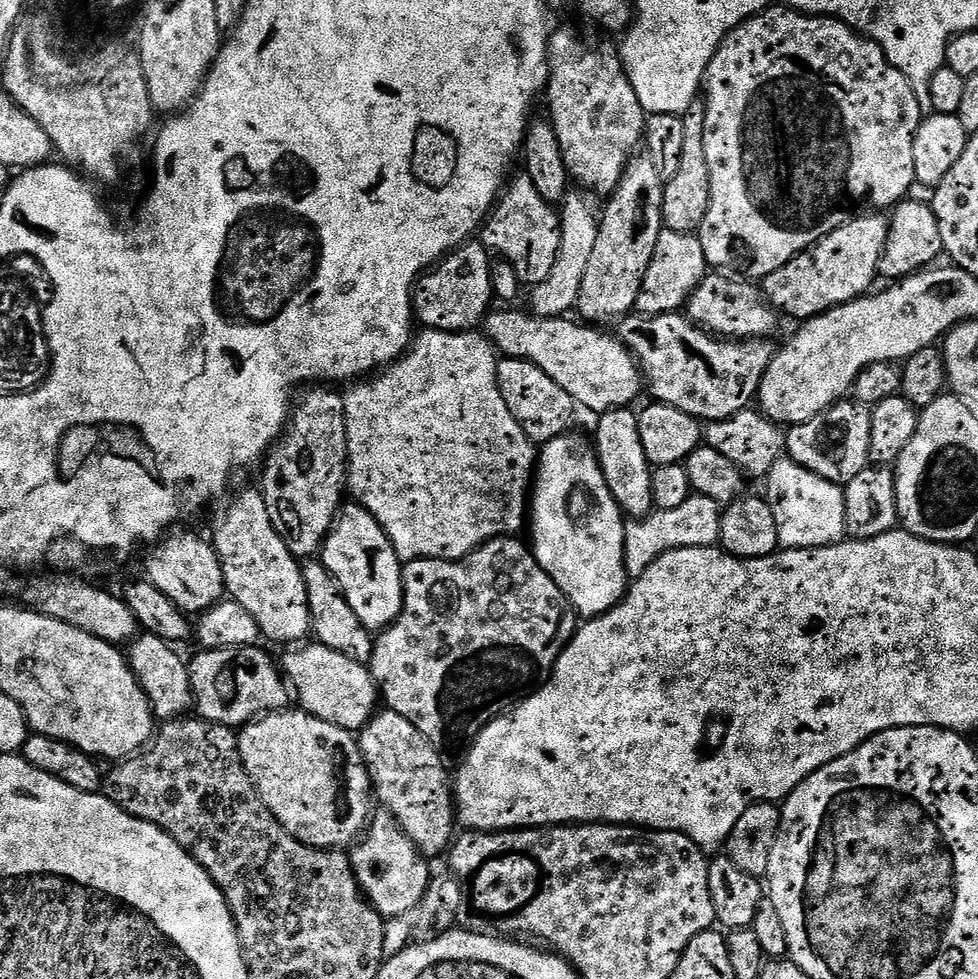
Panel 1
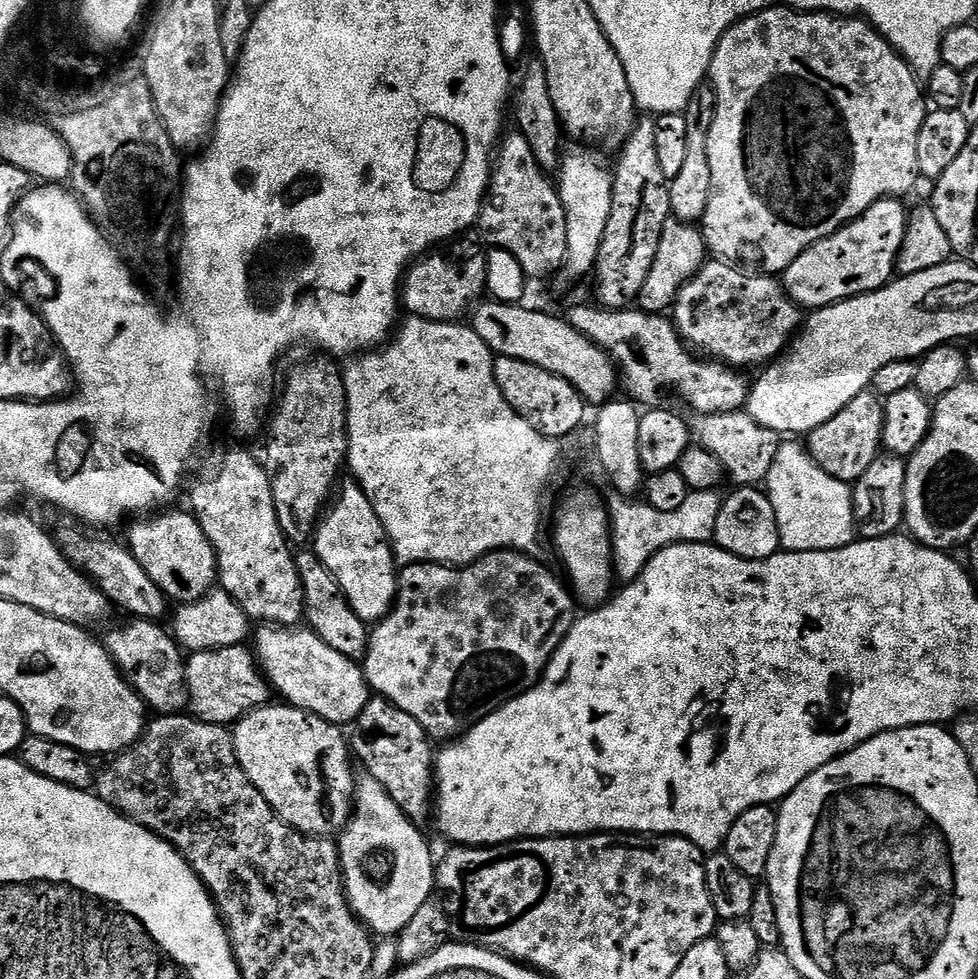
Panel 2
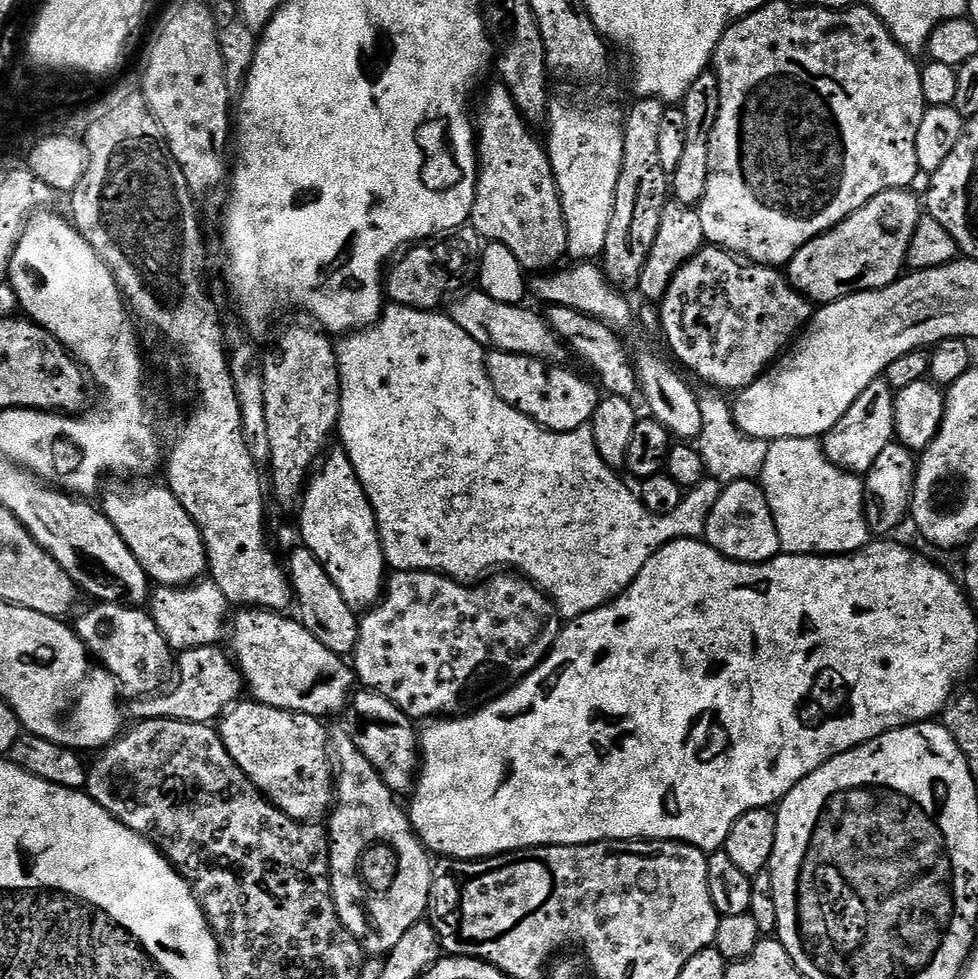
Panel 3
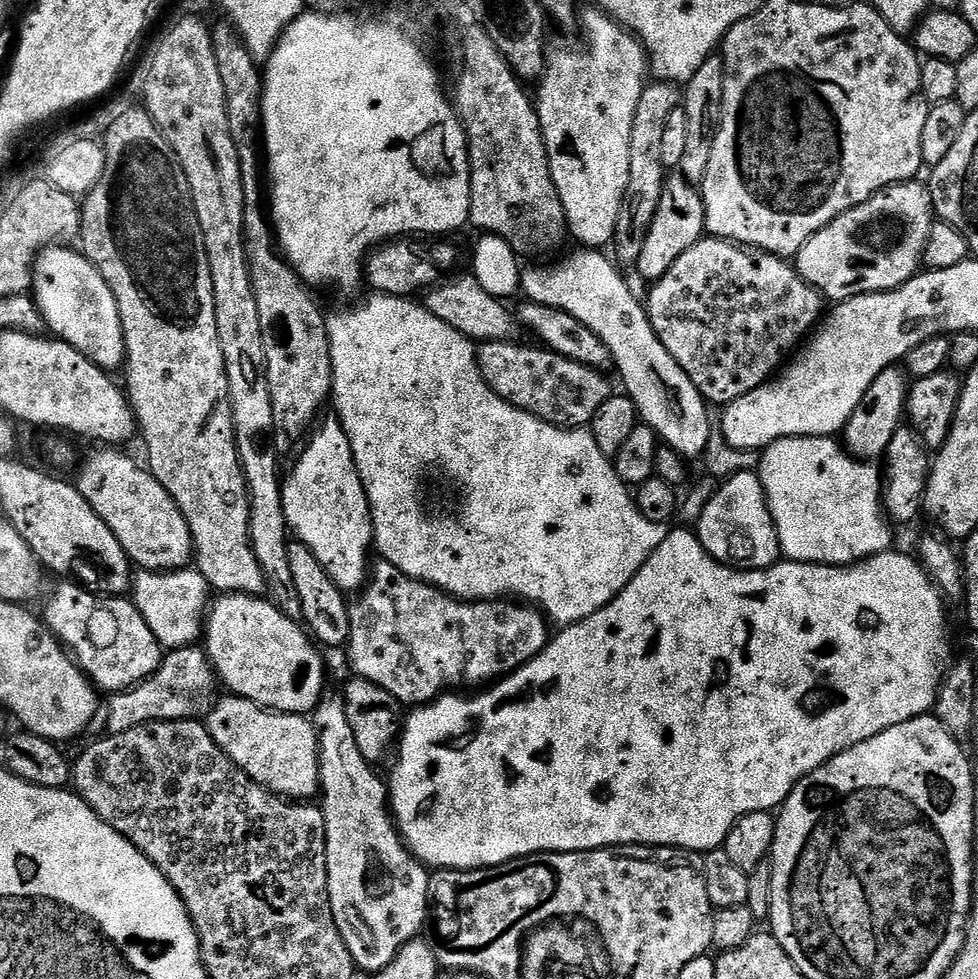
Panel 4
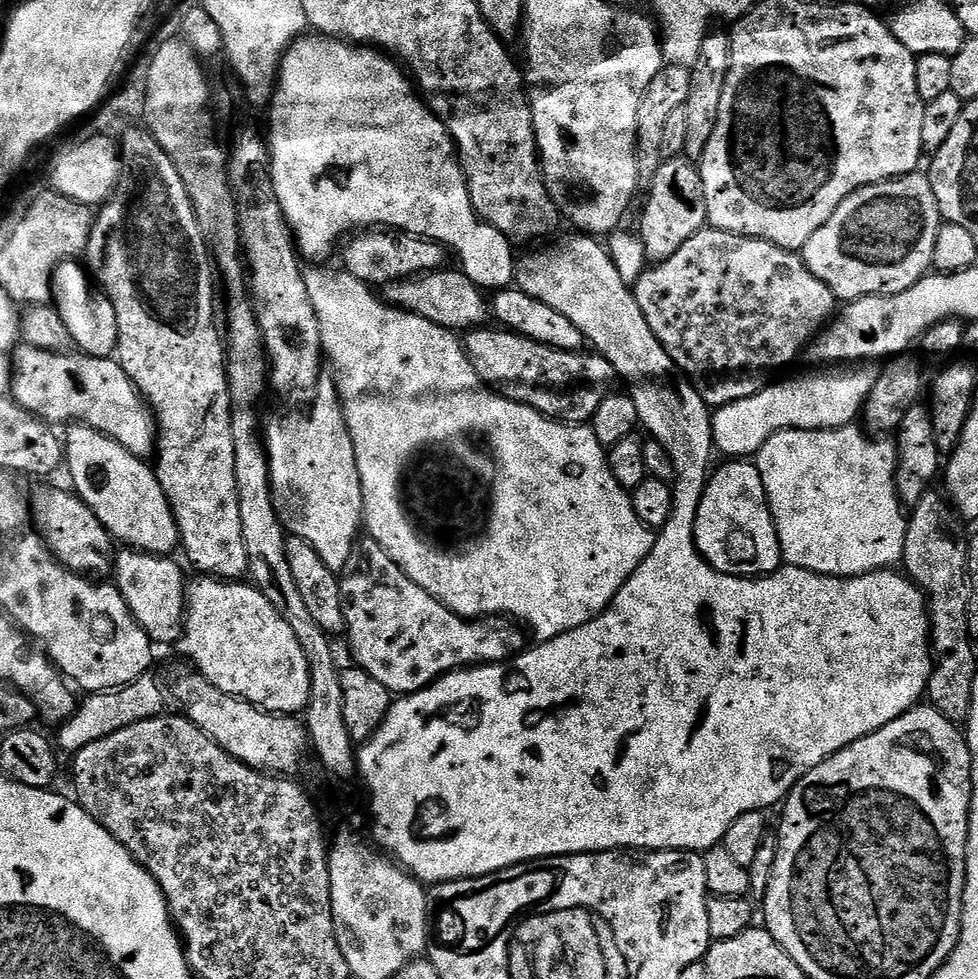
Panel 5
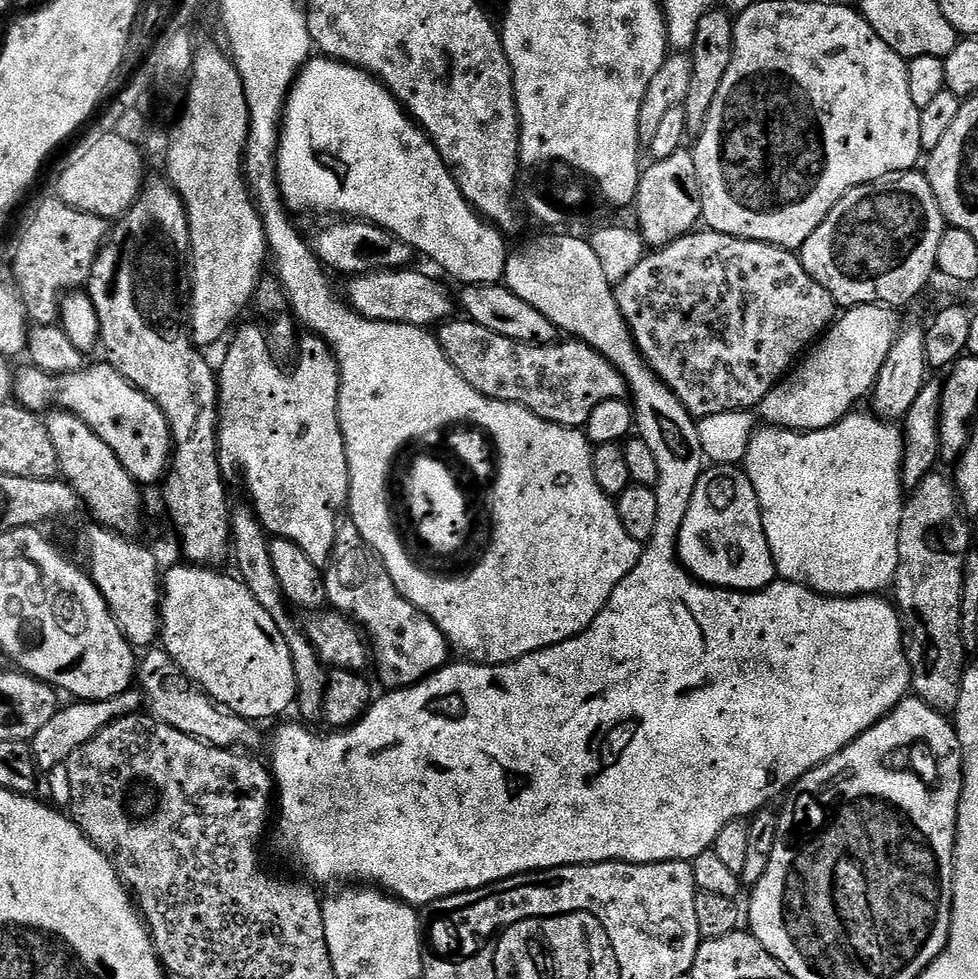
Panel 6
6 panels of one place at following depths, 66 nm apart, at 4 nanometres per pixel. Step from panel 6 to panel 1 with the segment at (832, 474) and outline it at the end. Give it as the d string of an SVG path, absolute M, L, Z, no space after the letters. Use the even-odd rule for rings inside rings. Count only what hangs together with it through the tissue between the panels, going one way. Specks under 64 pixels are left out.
M781 458L766 477L766 499L774 514L781 549L810 549L839 544L845 539L846 506L844 489L819 478L794 461Z

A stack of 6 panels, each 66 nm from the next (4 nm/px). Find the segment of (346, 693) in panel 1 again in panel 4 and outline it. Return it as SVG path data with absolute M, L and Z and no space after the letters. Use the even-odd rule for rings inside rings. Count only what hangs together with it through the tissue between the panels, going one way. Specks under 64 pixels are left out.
M224 594L216 599L211 601L208 610L202 647L219 683L225 684L231 695L240 696L273 712L311 713L321 703L325 693L324 660L320 657L321 649L313 643L309 633L299 623L296 625L286 613L279 612L268 598Z

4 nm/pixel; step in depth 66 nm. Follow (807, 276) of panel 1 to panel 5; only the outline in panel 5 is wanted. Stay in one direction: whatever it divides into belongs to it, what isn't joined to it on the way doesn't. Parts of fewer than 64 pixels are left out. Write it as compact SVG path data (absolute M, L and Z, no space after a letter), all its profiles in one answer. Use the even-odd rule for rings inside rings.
M919 171L902 176L899 180L883 180L869 188L858 190L806 242L802 249L804 265L835 294L837 301L851 302L864 296L893 296L910 290L922 277L929 275L934 258L934 238L942 217L934 198L932 181Z

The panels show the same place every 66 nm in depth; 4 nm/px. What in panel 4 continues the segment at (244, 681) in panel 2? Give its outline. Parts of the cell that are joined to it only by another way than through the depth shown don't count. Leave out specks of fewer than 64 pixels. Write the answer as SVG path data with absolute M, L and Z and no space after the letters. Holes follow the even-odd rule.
M189 646L171 649L161 659L160 669L147 680L134 688L126 688L107 697L108 705L103 705L104 732L107 735L122 734L134 730L139 724L149 724L155 720L186 720L197 715L196 703L200 696L208 696L212 687L217 687L218 680L214 675L203 647Z

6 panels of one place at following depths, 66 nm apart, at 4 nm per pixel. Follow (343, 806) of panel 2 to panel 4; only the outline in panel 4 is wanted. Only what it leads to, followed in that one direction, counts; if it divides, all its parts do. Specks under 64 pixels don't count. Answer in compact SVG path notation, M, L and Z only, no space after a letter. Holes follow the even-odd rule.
M225 695L225 700L216 704L216 709L206 719L206 727L210 738L214 738L217 746L230 757L256 784L260 784L269 792L276 793L293 802L308 802L312 795L322 788L320 779L320 762L318 759L316 725L307 715L294 712L273 712L260 705L243 700L240 696Z

